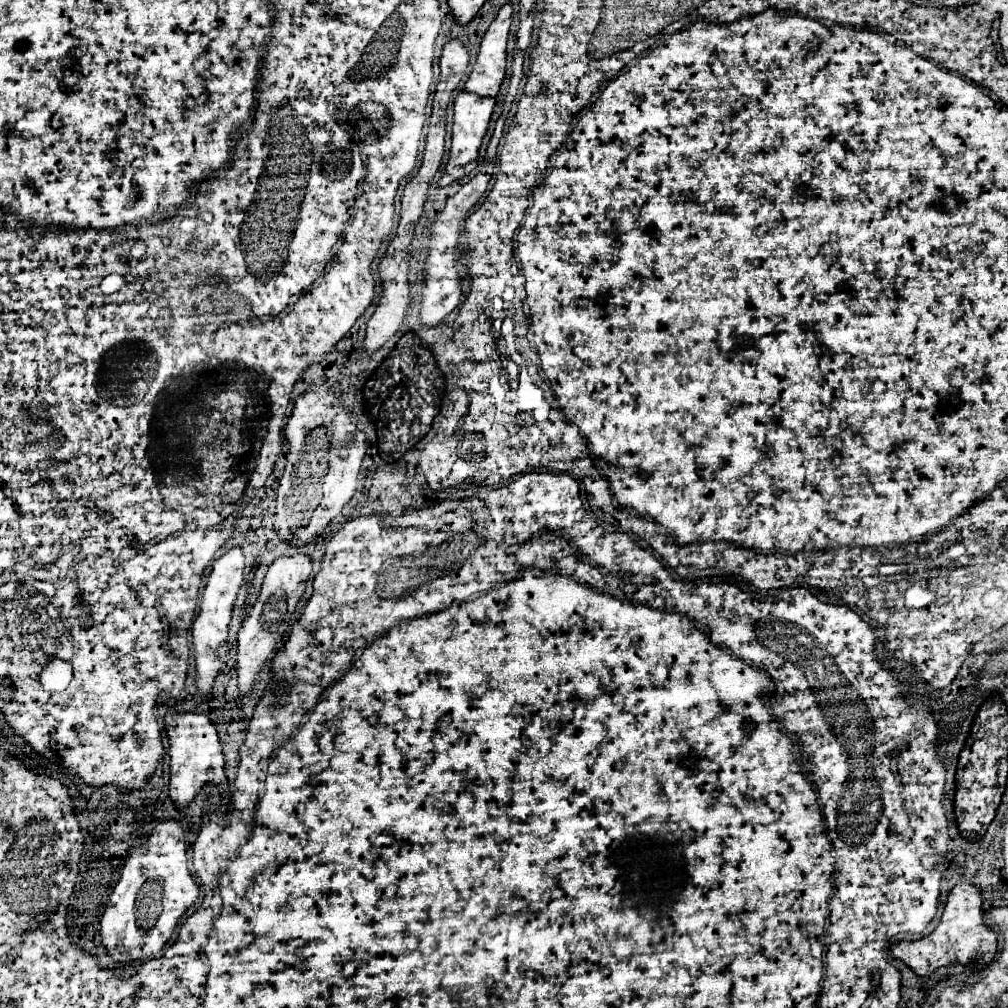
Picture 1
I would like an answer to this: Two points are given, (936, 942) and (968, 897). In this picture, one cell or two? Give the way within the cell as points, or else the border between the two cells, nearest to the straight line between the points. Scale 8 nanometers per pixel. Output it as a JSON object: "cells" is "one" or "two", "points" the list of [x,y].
{"cells":"one","points":[[952,923],[961,906],[964,894]]}

